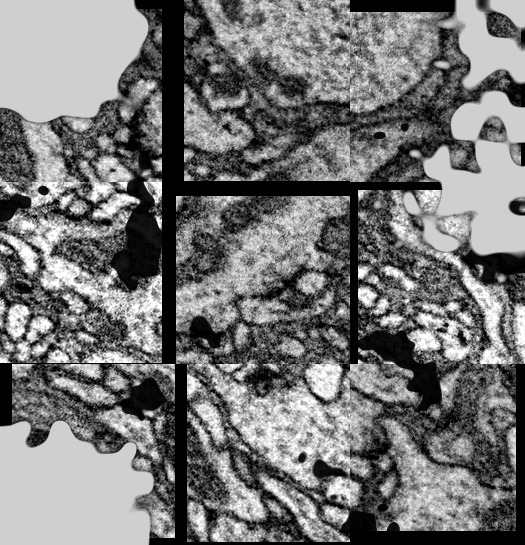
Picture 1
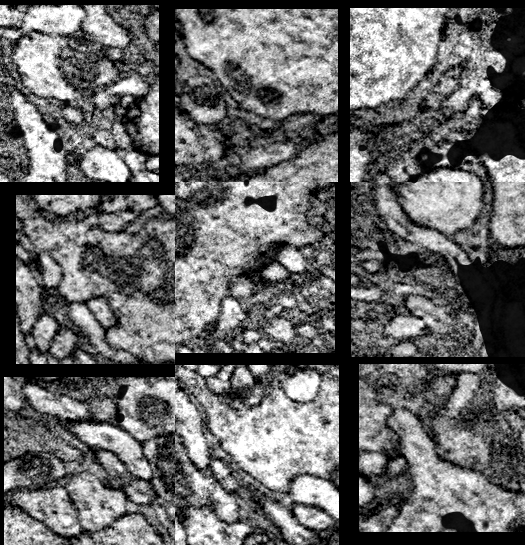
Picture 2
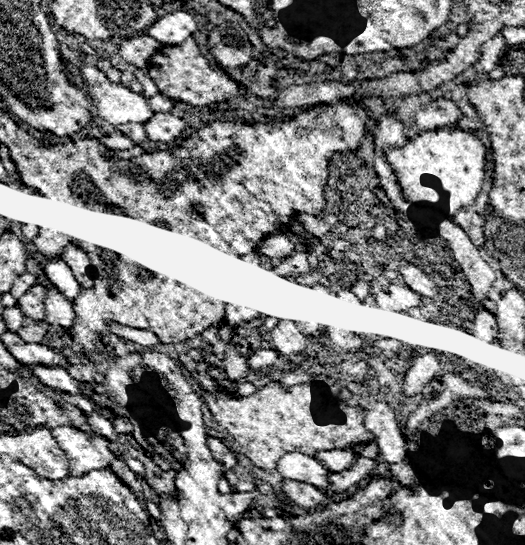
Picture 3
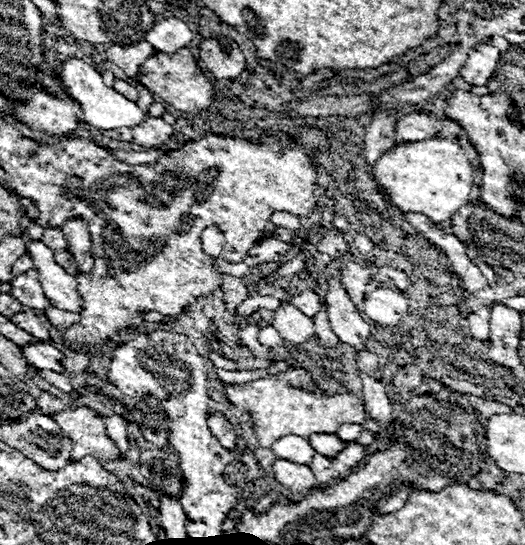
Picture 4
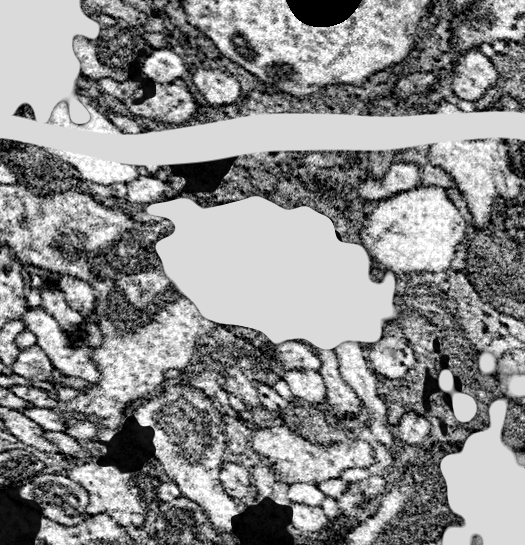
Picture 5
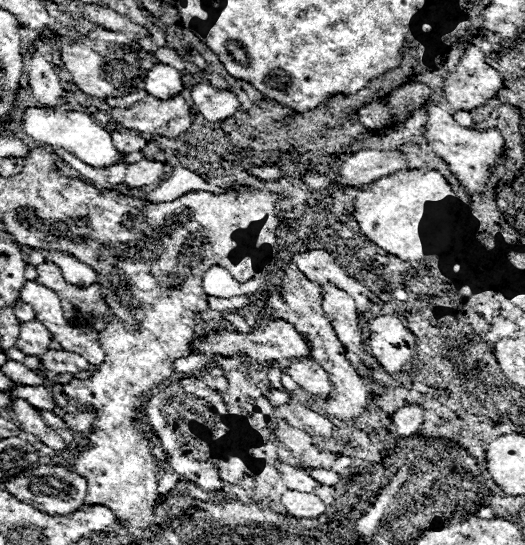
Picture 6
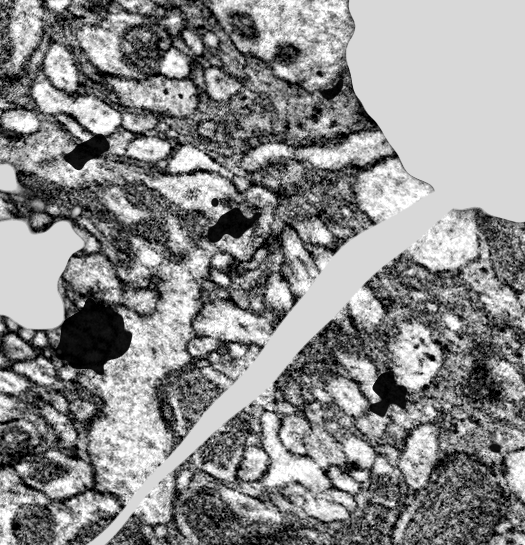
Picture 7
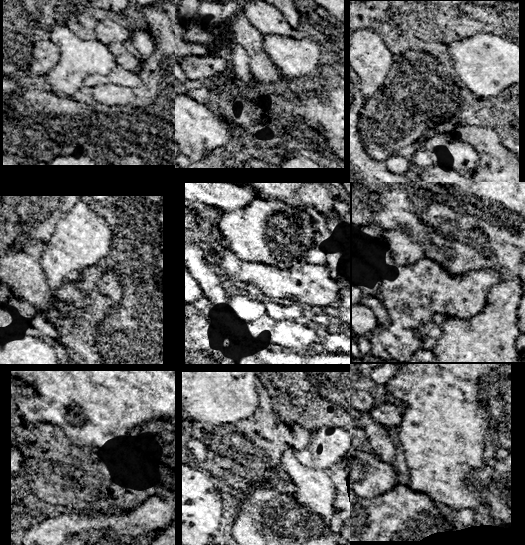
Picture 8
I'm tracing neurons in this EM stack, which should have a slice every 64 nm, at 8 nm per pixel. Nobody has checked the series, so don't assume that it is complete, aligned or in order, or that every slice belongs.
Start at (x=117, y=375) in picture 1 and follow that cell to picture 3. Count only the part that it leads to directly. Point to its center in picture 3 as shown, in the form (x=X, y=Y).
(x=84, y=374)

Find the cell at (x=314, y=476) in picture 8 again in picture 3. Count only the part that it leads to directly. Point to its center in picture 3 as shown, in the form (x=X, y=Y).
(x=513, y=310)

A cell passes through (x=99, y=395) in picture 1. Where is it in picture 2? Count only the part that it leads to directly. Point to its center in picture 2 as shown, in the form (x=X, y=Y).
(x=64, y=408)

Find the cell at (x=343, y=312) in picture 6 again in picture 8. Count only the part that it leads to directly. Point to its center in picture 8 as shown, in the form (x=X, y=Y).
(x=296, y=58)

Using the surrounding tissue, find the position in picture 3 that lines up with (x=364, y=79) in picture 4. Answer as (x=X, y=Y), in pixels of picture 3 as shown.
(x=374, y=62)

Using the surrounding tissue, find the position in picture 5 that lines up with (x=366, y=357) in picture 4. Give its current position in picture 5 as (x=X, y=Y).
(x=376, y=404)

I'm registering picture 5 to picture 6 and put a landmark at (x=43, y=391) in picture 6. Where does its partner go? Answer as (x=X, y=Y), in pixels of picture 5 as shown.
(x=42, y=409)

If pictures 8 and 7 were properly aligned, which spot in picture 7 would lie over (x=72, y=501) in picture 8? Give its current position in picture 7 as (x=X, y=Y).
(x=273, y=132)

